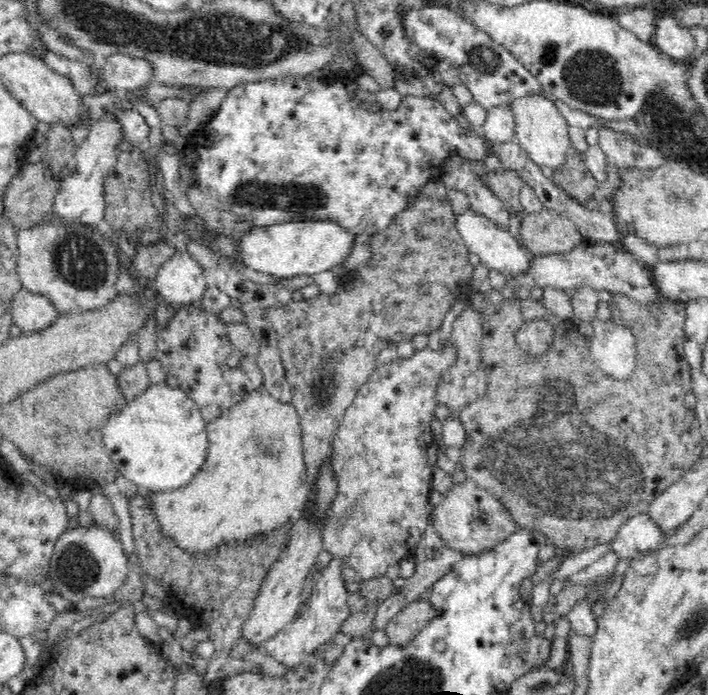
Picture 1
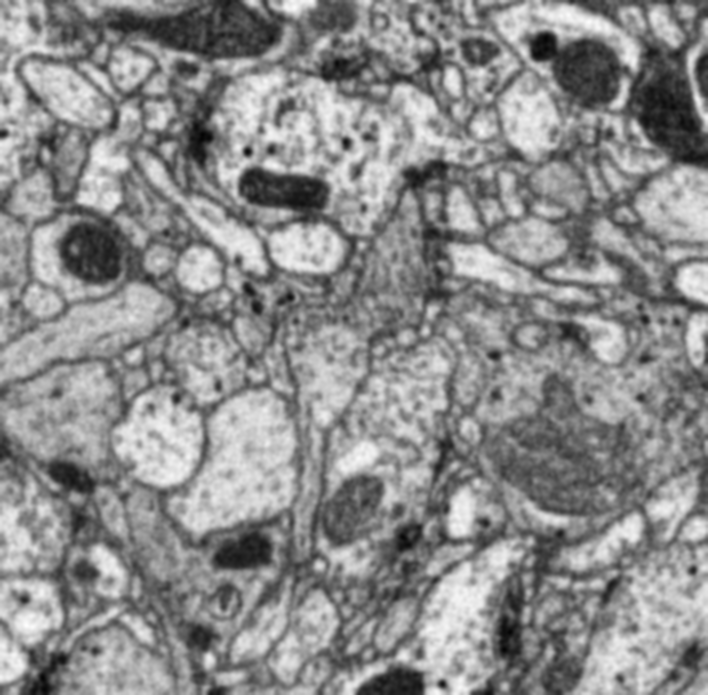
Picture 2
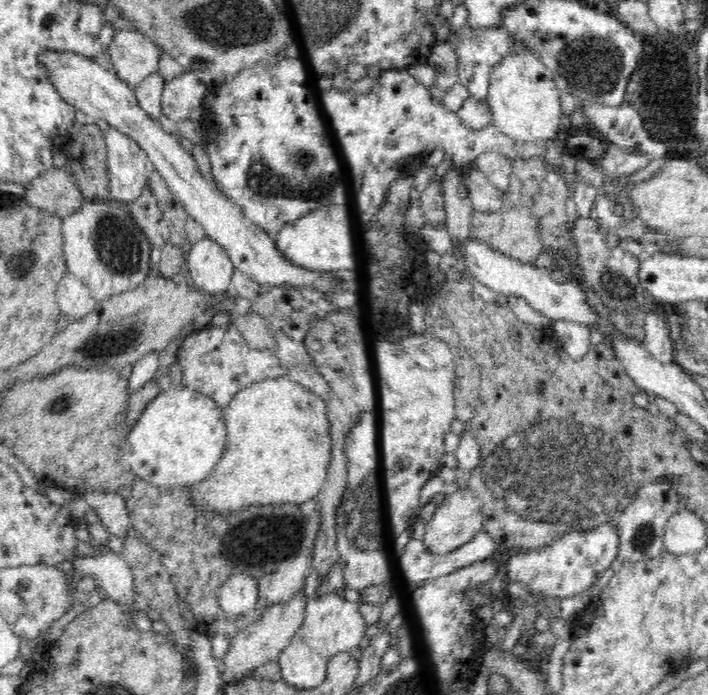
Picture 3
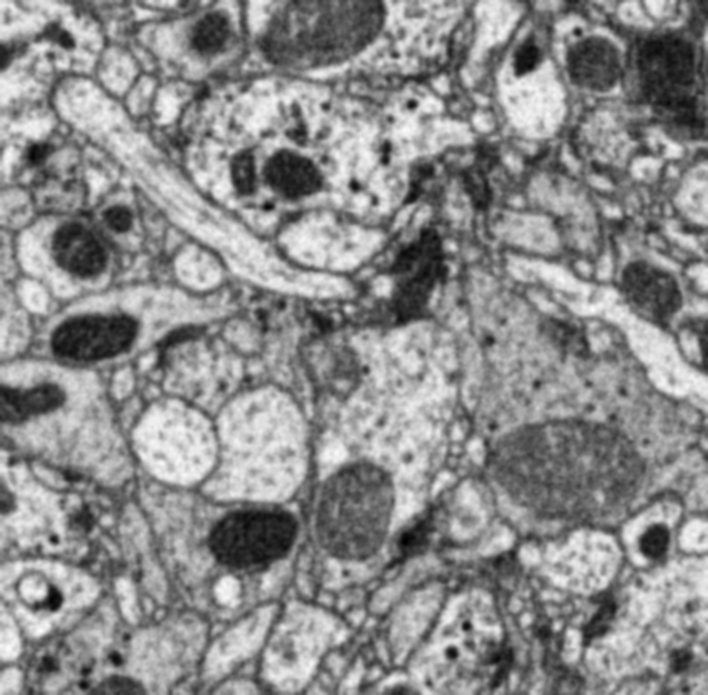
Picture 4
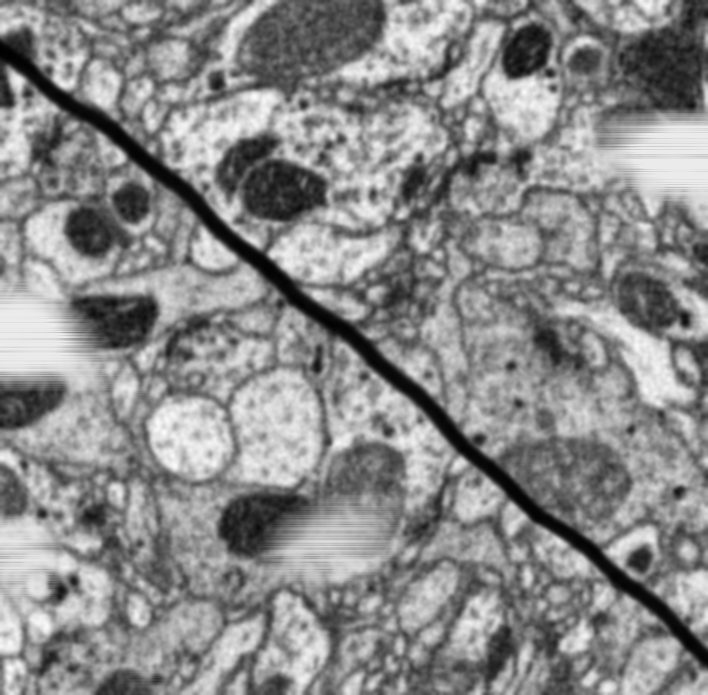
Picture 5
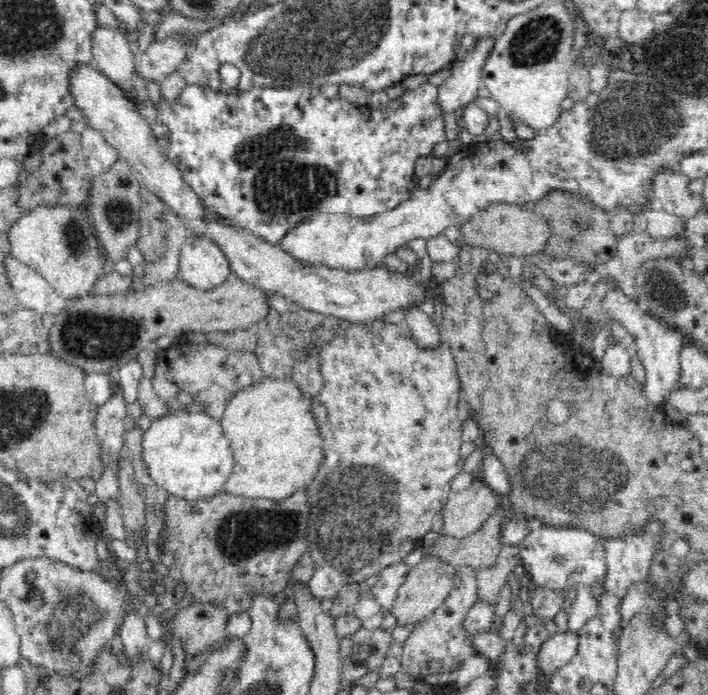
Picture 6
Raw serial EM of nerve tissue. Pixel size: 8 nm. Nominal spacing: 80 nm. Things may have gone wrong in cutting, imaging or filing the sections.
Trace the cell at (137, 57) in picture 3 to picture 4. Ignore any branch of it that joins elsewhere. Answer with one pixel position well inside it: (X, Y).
(117, 69)

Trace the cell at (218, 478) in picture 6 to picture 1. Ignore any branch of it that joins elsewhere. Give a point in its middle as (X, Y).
(160, 442)

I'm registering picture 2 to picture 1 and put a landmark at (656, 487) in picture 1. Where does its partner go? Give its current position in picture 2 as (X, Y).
(654, 478)

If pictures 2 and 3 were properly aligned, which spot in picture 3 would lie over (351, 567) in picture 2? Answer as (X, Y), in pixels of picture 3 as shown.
(376, 567)

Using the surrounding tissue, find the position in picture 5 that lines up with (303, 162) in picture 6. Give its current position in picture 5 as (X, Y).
(291, 166)

